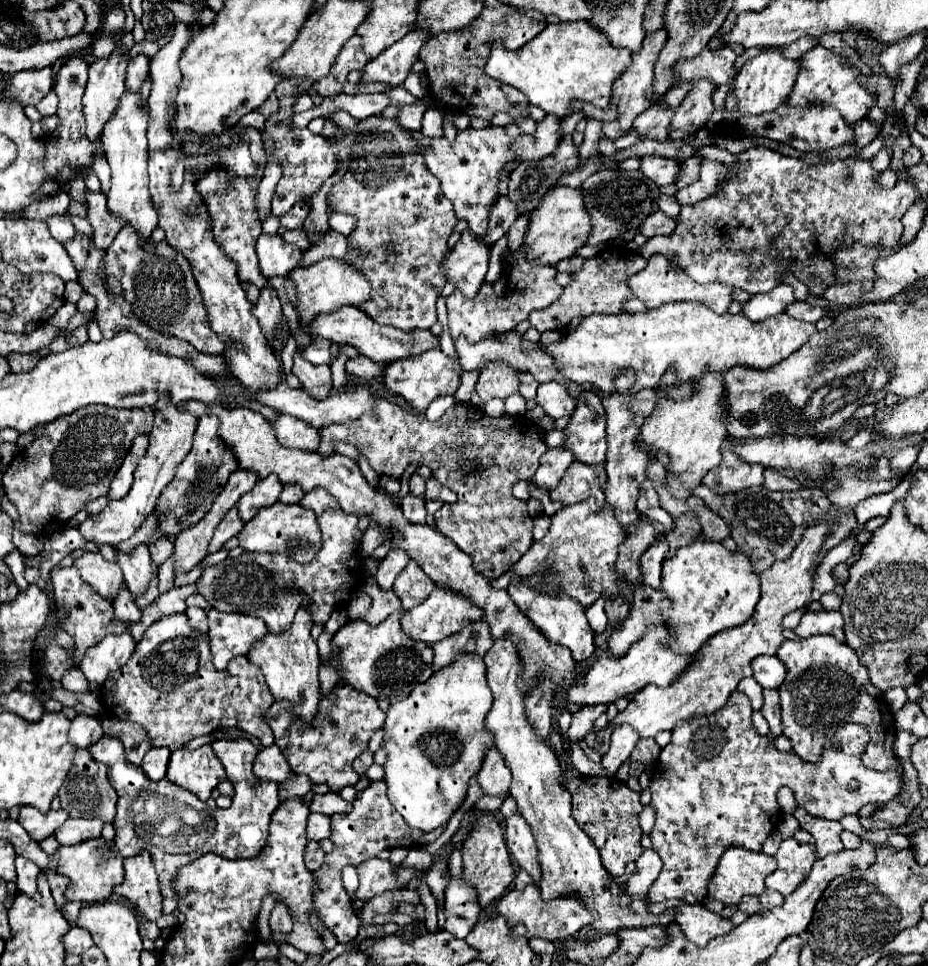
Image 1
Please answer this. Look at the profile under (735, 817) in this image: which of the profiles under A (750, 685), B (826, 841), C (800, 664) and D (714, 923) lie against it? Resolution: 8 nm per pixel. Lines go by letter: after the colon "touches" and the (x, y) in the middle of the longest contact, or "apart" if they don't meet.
A: touches (747, 697)
B: touches (816, 816)
C: touches (865, 748)
D: touches (677, 899)

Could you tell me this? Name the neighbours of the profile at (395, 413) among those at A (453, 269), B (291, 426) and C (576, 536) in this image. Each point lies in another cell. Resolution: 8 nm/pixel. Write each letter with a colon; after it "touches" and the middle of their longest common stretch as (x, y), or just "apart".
A: apart
B: touches (318, 440)
C: touches (519, 558)

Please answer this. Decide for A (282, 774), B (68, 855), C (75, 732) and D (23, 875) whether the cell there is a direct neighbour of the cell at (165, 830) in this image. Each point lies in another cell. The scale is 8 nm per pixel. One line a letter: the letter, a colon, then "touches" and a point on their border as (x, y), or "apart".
A: touches (256, 775)
B: touches (117, 850)
C: touches (96, 741)
D: apart

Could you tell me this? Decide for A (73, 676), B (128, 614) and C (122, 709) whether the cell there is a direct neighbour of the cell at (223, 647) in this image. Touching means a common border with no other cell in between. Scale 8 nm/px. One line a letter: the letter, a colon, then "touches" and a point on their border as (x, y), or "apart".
A: apart
B: apart
C: touches (212, 655)

